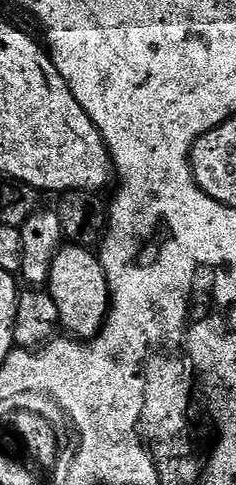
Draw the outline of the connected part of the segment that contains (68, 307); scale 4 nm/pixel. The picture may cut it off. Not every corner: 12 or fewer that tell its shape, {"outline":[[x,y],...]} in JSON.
{"outline":[[59,247],[48,293],[61,329],[89,340],[102,331],[110,289],[101,257]]}

